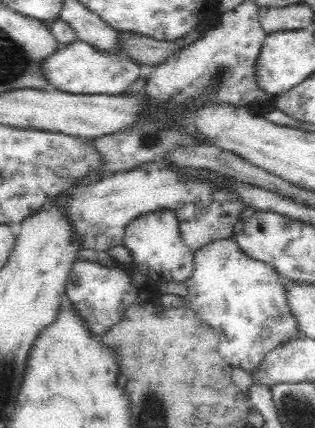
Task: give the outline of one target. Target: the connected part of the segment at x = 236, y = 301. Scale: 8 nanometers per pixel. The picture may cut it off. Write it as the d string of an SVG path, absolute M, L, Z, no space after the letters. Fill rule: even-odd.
M232 237L219 239L201 247L194 252L193 259L193 273L187 281L184 281L187 295L183 299L183 304L193 310L205 326L209 326L217 333L219 355L233 369L241 368L252 374L260 367L261 361L269 351L296 339L299 326L287 304L285 281L270 263L247 257Z

